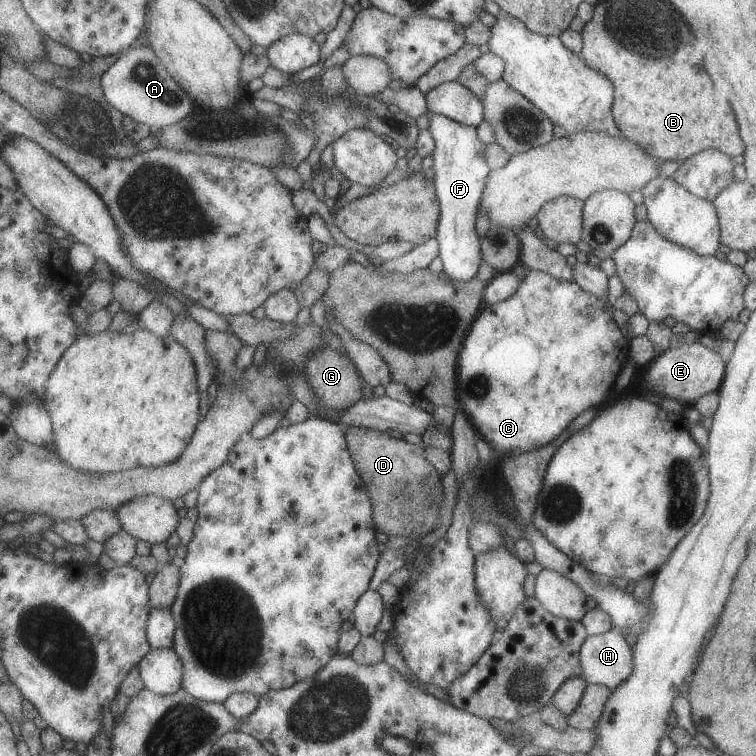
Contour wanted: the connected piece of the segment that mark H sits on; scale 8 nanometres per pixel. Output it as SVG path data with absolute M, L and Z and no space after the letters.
M615 629L586 636L578 654L582 678L587 683L613 690L633 670L631 650L623 635Z

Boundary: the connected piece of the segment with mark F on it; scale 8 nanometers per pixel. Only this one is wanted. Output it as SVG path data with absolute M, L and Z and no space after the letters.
M430 114L429 130L436 140L432 178L436 182L442 210L438 240L444 272L455 282L469 282L477 276L483 262L482 240L477 234L477 214L490 174L488 147L479 136L479 128L442 114Z

